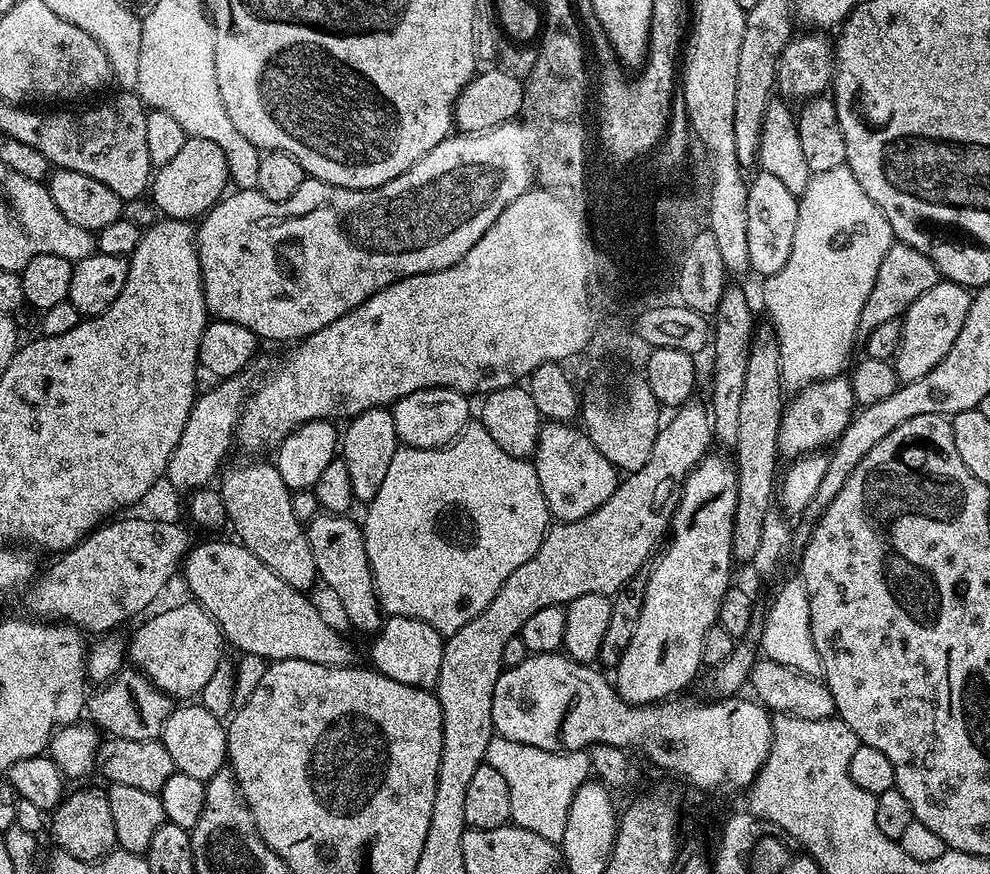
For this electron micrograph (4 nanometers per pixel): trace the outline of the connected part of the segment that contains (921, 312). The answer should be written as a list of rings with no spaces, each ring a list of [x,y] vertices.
[[[943,278],[937,279],[936,284],[922,294],[922,298],[914,298],[900,320],[902,338],[894,361],[899,380],[905,384],[914,382],[922,378],[922,374],[930,374],[930,370],[946,358],[950,346],[954,346],[954,338],[958,338],[962,330],[962,322],[966,322],[966,310],[970,310],[972,298],[973,293],[969,289]]]

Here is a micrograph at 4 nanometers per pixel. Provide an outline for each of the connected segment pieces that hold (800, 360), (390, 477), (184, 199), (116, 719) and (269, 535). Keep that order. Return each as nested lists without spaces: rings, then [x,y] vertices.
[[[847,166],[813,174],[798,199],[798,226],[794,226],[790,258],[778,274],[763,281],[764,304],[780,347],[782,378],[788,390],[799,390],[845,371],[852,343],[858,340],[862,306],[866,306],[878,266],[894,242],[886,214],[874,206]]]
[[[478,422],[469,423],[468,427],[452,443],[442,448],[397,447],[394,458],[390,458],[390,470],[386,470],[386,478],[378,494],[374,494],[374,498],[367,501],[366,508],[368,508],[368,513],[365,514],[364,520],[362,519],[364,545],[368,563],[372,566],[372,584],[376,588],[376,597],[380,599],[381,613],[385,617],[405,616],[411,620],[421,620],[434,626],[434,630],[438,630],[445,638],[462,630],[462,626],[466,626],[470,618],[482,614],[482,610],[490,606],[502,582],[506,582],[506,578],[510,578],[510,574],[514,574],[514,570],[518,570],[522,562],[530,562],[530,558],[534,558],[538,546],[542,546],[544,536],[550,527],[546,498],[538,482],[535,463],[527,459],[519,460],[506,454],[506,450],[502,450],[502,446],[498,446],[498,442],[494,442],[494,438],[490,438],[490,434],[486,434],[486,430]]]
[[[190,138],[171,162],[155,169],[150,181],[150,199],[165,217],[192,222],[222,199],[229,184],[228,162],[222,146],[206,142],[206,138]]]
[[[121,670],[107,681],[96,693],[89,695],[86,700],[86,716],[101,733],[111,739],[130,738],[134,742],[157,739],[166,726],[166,718],[172,712],[174,701],[166,695],[154,682],[135,670]]]
[[[275,463],[236,464],[233,468],[227,468],[223,469],[219,477],[218,491],[226,506],[228,524],[236,531],[235,539],[244,544],[246,550],[254,554],[254,558],[262,558],[262,562],[266,562],[266,566],[270,566],[270,570],[274,570],[274,574],[282,578],[282,582],[297,588],[299,592],[307,593],[308,587],[312,583],[315,585],[318,580],[314,554],[310,554],[310,542],[305,525],[302,520],[300,524],[299,518],[296,517],[296,508],[292,505],[293,493],[286,486],[286,482],[282,482],[282,474],[278,474]]]

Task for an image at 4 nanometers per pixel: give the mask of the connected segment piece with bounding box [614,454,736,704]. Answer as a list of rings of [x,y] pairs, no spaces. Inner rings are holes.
[[[709,454],[696,465],[696,469],[680,487],[680,501],[672,515],[668,549],[659,553],[660,561],[651,565],[648,572],[646,598],[642,606],[642,618],[638,618],[638,630],[626,646],[626,654],[614,665],[614,687],[627,704],[654,704],[675,697],[696,675],[704,664],[702,642],[706,630],[714,626],[718,610],[722,606],[722,594],[733,583],[732,527],[736,505],[736,465],[724,456]]]

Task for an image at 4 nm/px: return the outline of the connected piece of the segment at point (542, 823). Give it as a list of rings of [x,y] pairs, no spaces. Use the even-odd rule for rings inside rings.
[[[493,735],[484,759],[502,774],[502,778],[506,778],[506,786],[510,786],[511,823],[546,838],[552,844],[559,844],[562,834],[566,834],[570,802],[593,775],[591,755],[587,751],[551,752]]]

